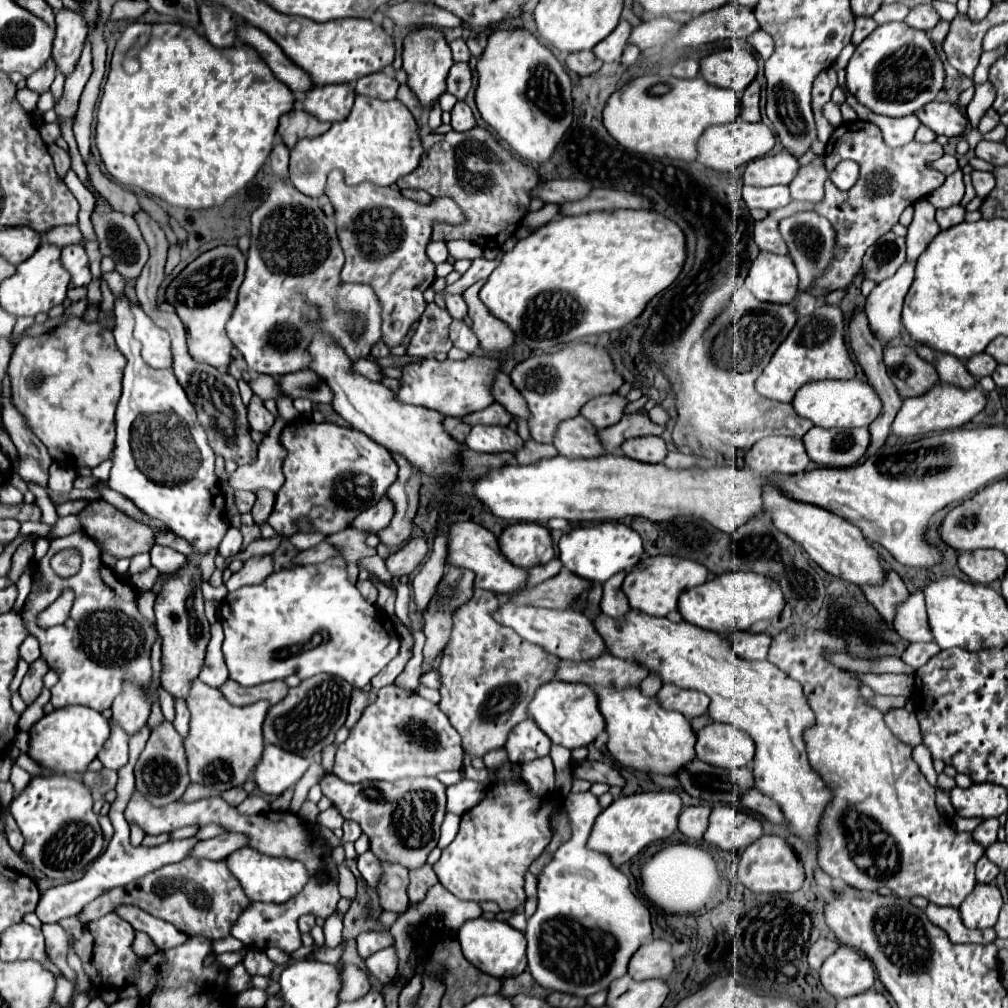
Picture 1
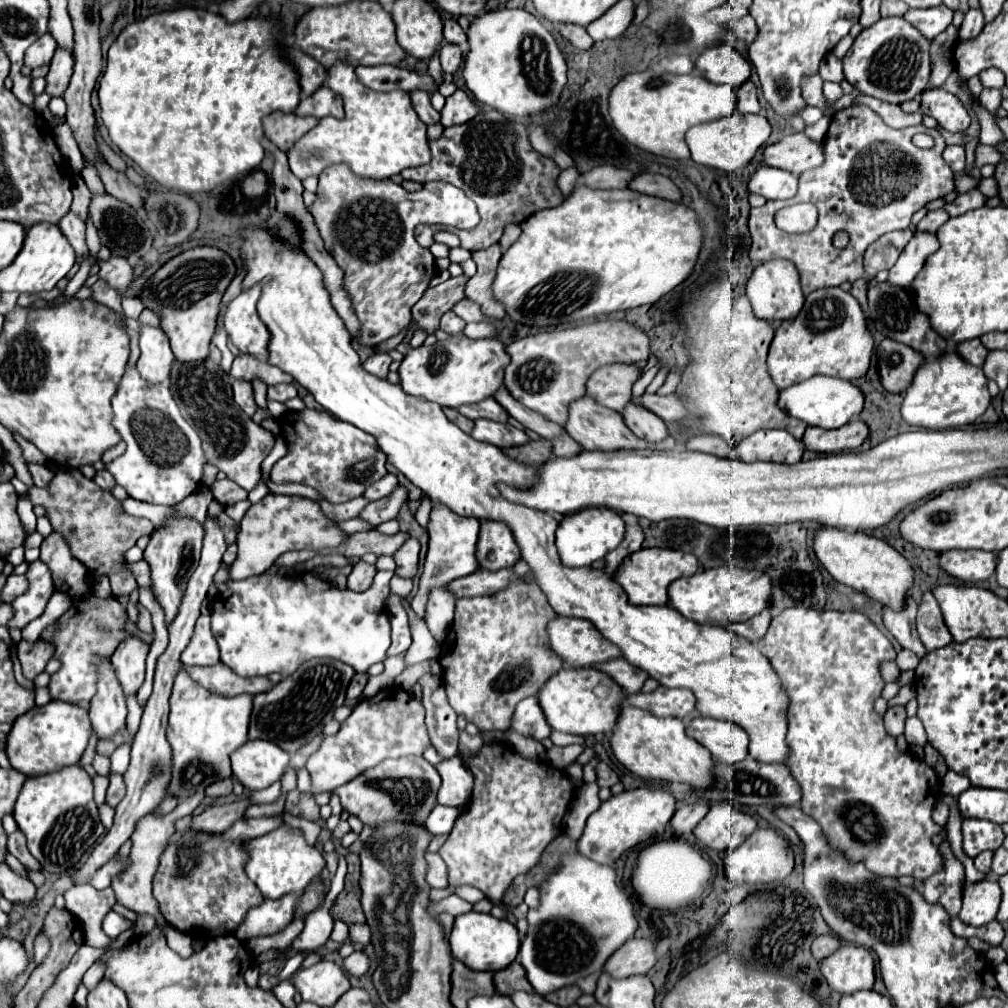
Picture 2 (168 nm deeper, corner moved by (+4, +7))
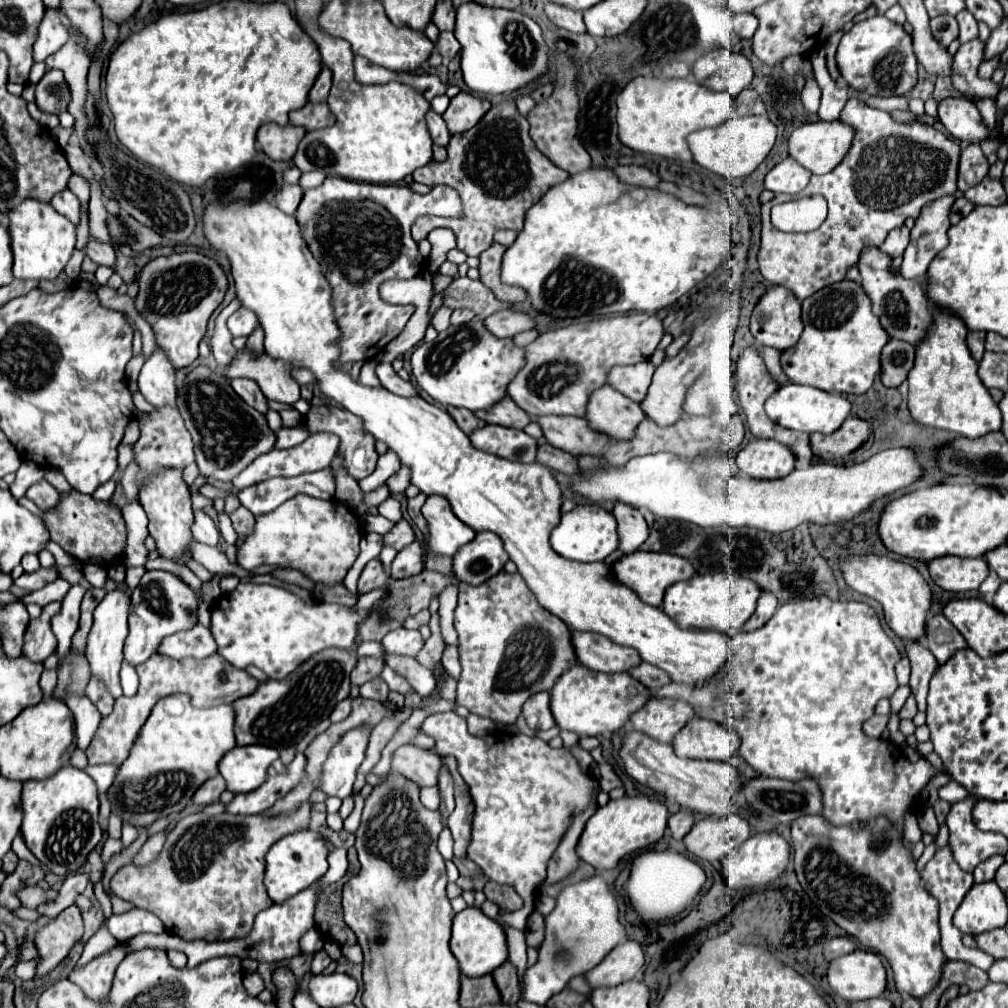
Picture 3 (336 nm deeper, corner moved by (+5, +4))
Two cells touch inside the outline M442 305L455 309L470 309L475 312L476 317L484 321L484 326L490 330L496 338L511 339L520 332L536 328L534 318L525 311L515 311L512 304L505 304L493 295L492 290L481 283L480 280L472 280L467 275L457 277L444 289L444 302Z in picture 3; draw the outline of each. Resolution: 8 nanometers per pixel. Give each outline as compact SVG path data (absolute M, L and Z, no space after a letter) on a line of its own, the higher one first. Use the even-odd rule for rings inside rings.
M467 275L457 277L444 289L442 305L452 308L453 311L455 309L473 310L476 317L481 320L499 311L513 309L512 304L500 301L480 280L472 280Z
M514 309L499 311L492 316L484 318L484 326L490 330L496 338L511 339L520 332L533 330L536 328L534 318L525 311L515 311Z

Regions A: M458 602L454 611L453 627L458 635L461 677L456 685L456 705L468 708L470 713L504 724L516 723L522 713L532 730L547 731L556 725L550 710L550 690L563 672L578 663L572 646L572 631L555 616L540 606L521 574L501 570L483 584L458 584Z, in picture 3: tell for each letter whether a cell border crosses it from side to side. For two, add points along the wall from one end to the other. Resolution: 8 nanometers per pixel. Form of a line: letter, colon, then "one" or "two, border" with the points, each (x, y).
A: two, border (549, 691), (541, 690), (531, 695), (522, 704), (522, 712)

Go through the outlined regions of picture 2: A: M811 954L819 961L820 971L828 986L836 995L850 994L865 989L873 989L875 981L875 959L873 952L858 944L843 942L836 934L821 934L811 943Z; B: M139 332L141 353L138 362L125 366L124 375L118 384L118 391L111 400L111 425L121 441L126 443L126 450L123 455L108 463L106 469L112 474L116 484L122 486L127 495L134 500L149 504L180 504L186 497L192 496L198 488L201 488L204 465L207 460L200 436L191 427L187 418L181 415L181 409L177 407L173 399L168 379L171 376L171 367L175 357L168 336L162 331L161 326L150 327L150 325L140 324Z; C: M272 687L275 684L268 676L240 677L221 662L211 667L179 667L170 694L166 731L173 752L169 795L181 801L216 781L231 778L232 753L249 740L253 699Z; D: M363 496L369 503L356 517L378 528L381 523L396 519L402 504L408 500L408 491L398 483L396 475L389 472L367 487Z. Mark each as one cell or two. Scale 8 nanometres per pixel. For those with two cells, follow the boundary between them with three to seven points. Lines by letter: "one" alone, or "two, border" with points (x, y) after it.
A: two, border (843, 942), (837, 949), (819, 961)
B: two, border (137, 363), (137, 371), (146, 380), (150, 382), (167, 381)
C: two, border (184, 667), (195, 680), (212, 693), (225, 696), (243, 693), (254, 695)
D: two, border (398, 483), (389, 494), (369, 502)

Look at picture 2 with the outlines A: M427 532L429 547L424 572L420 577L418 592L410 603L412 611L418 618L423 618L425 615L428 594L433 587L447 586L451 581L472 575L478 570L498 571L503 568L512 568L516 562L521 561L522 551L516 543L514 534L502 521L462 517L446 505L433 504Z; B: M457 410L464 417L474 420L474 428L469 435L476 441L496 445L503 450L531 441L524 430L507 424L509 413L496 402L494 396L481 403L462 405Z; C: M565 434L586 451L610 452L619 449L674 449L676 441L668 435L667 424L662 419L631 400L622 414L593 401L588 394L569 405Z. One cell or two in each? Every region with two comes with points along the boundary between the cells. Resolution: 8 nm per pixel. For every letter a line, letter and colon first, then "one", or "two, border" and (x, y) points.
A: two, border (480, 520), (475, 556), (481, 569)
B: two, border (474, 420), (482, 417), (506, 423)
C: two, border (622, 414), (621, 417), (625, 425), (644, 441), (657, 442), (665, 438)

